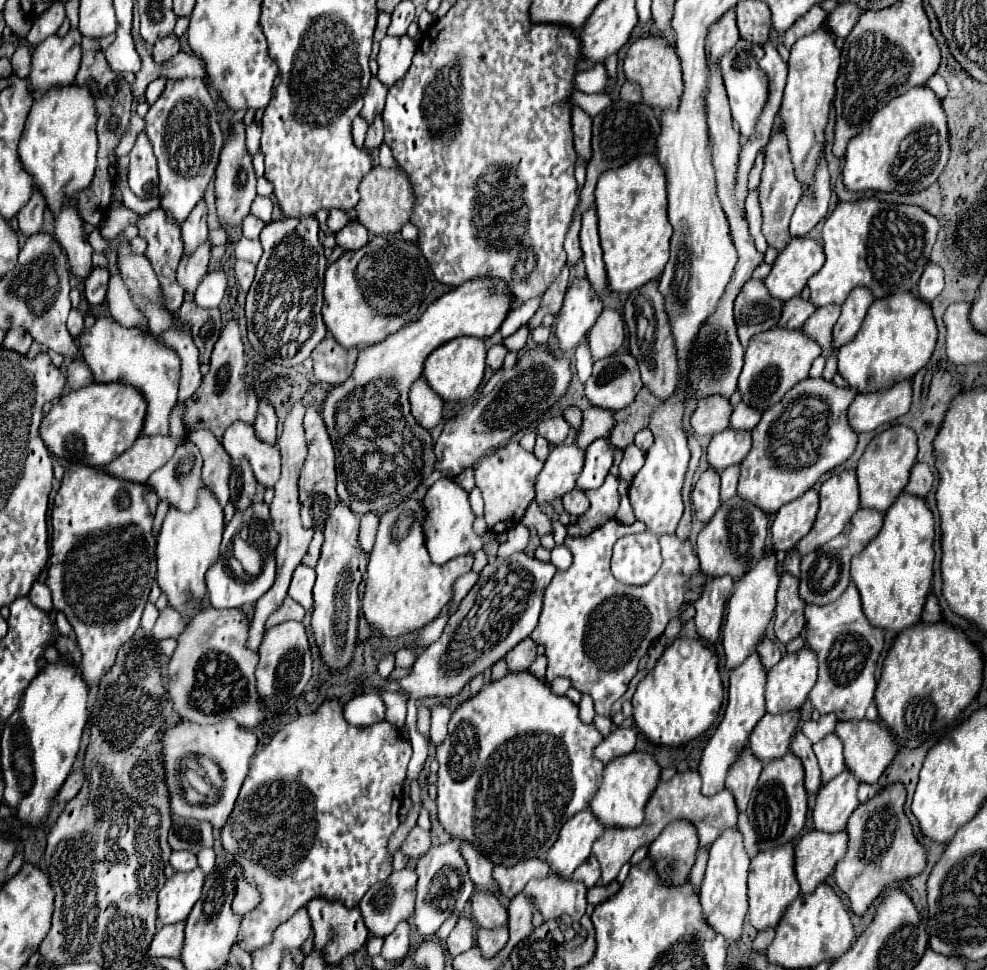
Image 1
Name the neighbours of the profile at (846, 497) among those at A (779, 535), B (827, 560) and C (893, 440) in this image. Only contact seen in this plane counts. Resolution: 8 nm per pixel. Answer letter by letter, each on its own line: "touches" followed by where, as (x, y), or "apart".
A: touches (814, 520)
B: touches (833, 537)
C: touches (858, 487)

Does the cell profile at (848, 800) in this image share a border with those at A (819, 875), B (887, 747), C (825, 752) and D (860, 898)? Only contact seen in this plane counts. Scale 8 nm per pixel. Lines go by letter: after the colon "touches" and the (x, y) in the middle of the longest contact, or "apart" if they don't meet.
A: touches (829, 831)
B: touches (853, 773)
C: touches (833, 777)
D: touches (850, 814)

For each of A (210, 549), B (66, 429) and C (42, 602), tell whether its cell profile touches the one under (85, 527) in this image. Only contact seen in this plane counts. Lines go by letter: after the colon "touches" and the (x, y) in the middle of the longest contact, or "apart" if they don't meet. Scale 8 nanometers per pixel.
A: touches (155, 559)
B: touches (87, 465)
C: touches (50, 593)

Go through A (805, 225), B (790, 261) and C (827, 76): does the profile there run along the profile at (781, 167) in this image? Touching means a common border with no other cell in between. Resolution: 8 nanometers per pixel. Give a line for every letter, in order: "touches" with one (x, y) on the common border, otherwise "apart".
A: touches (792, 214)
B: touches (786, 244)
C: touches (792, 158)

